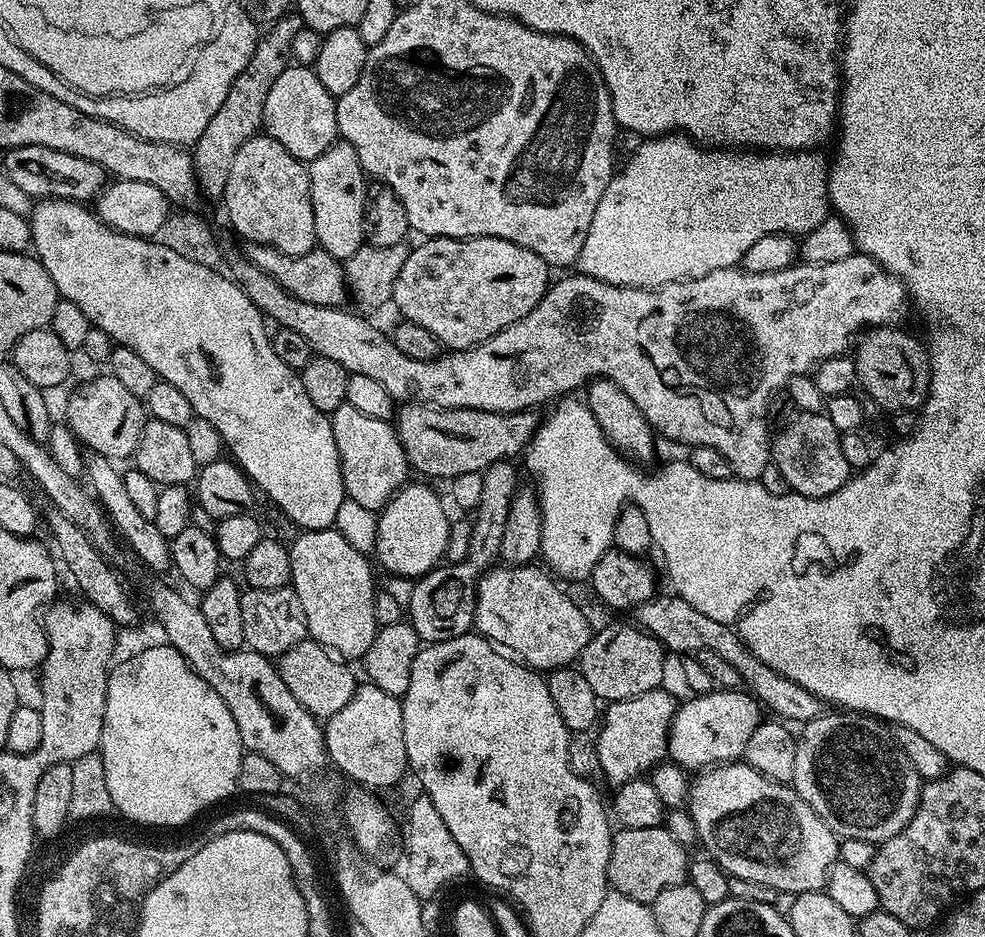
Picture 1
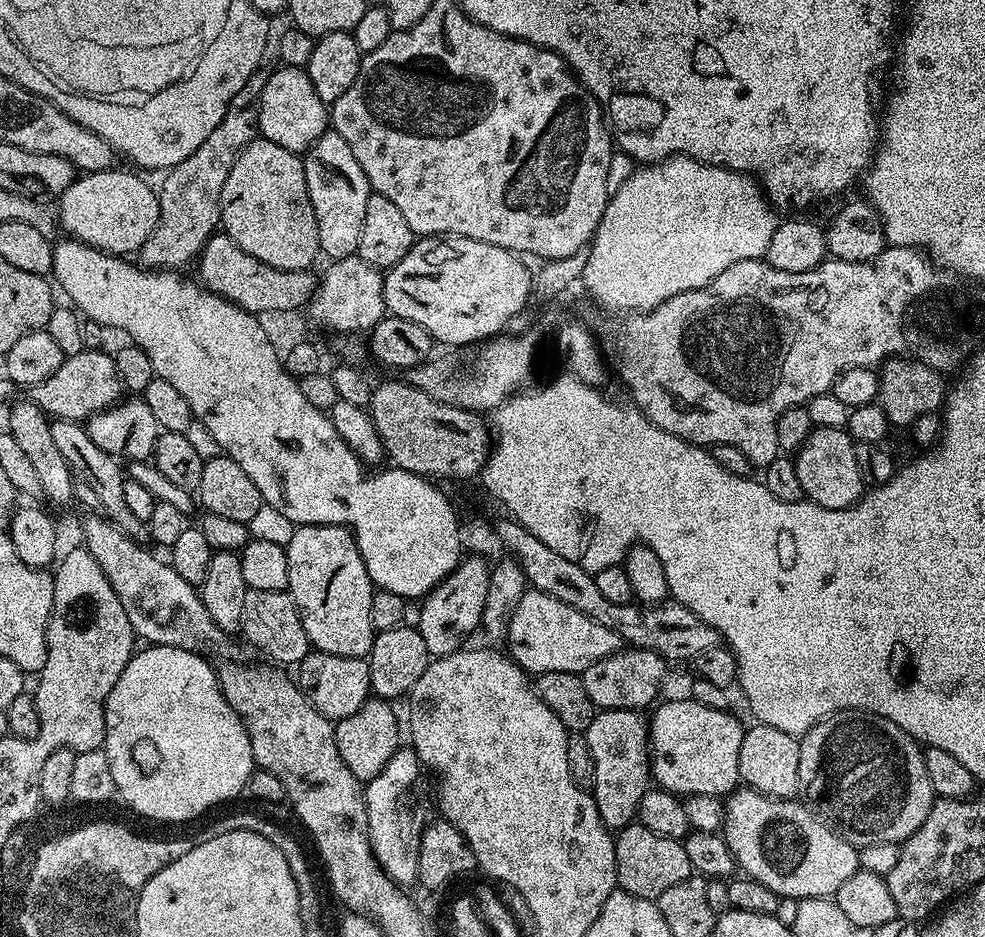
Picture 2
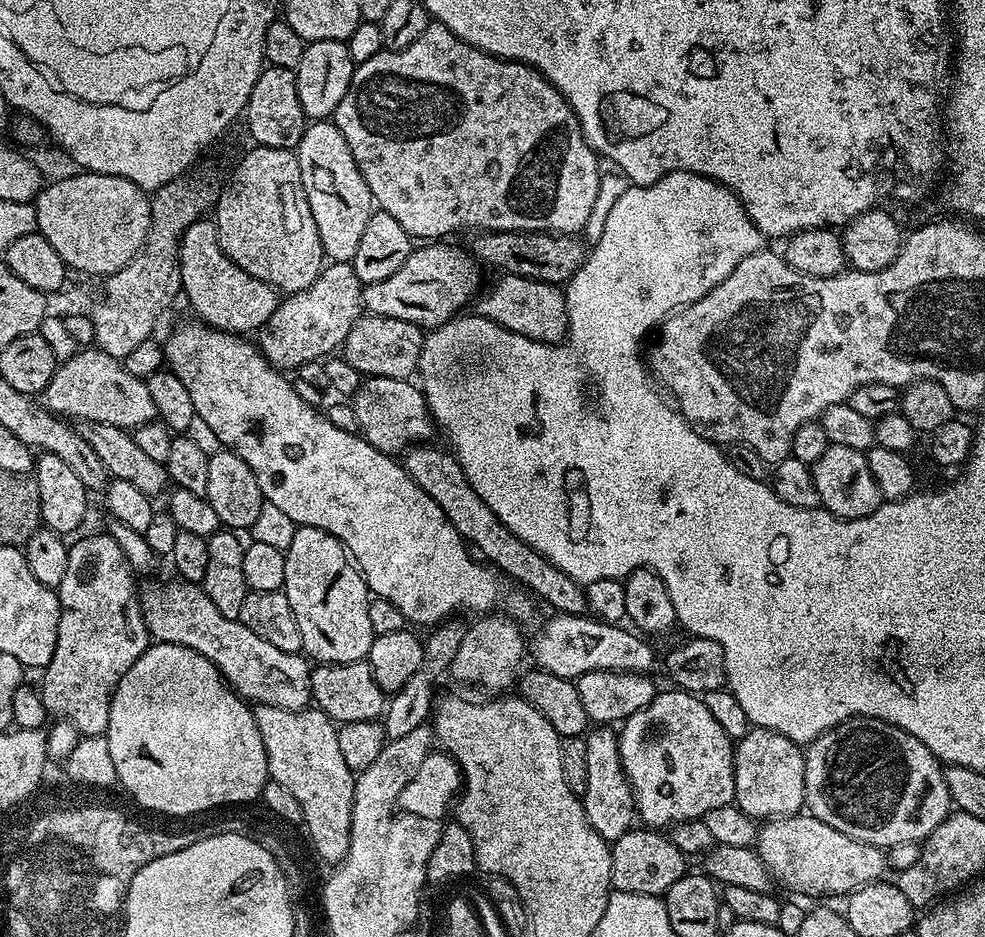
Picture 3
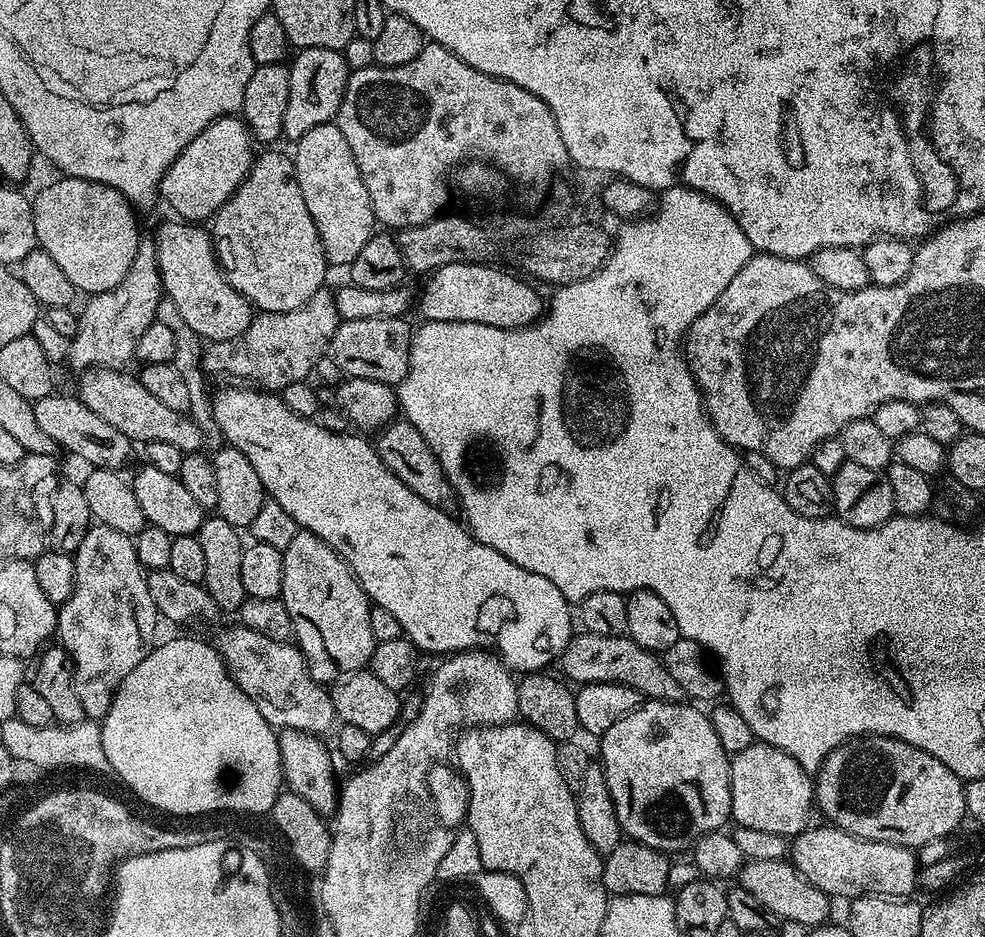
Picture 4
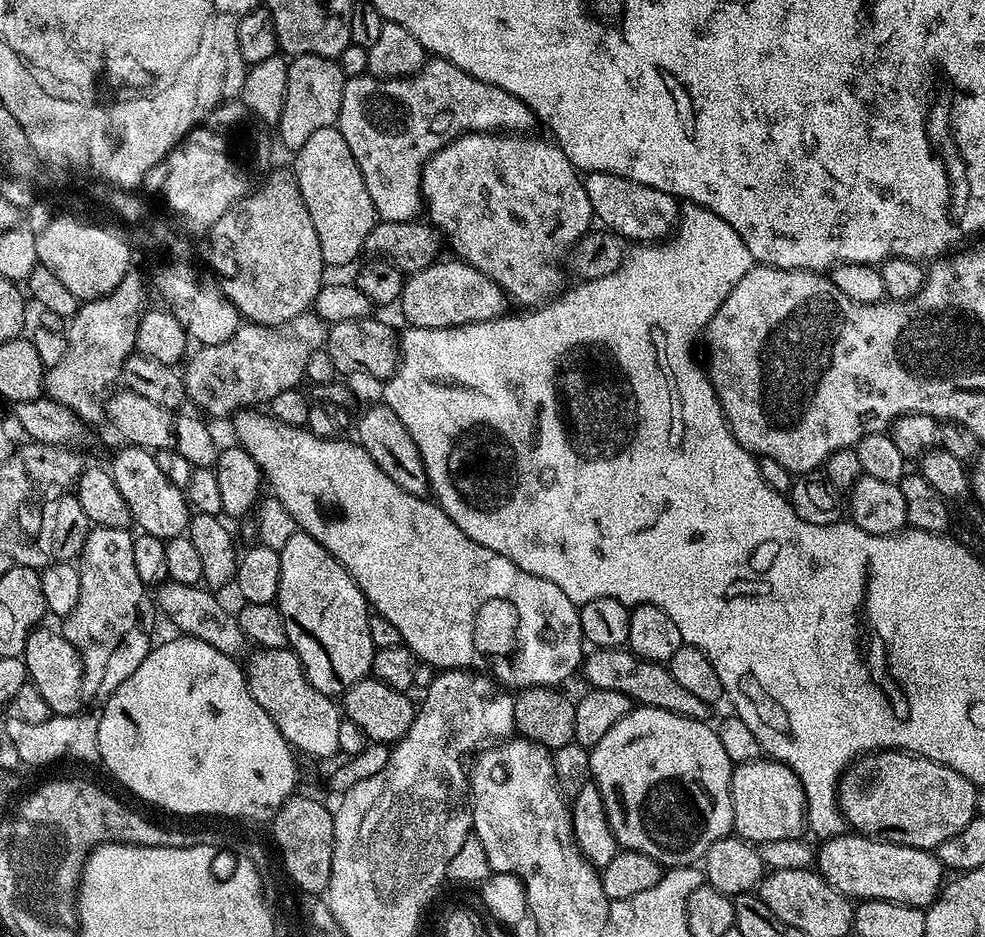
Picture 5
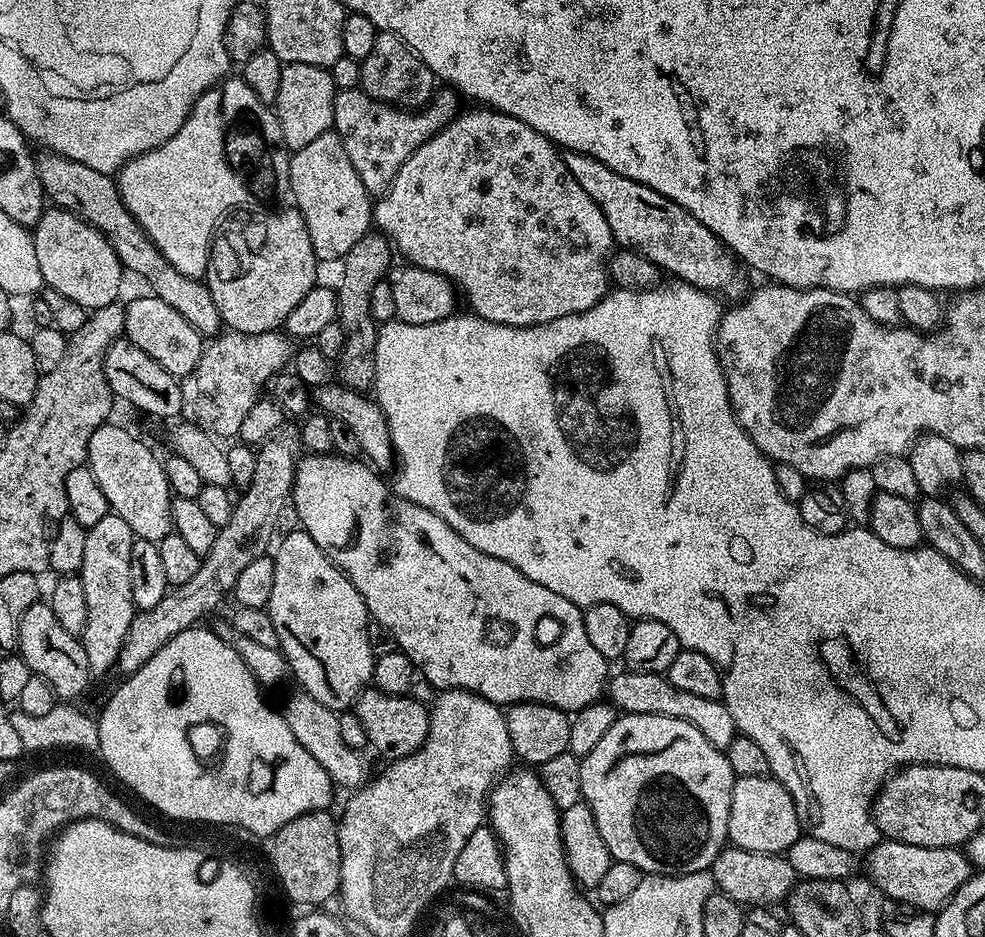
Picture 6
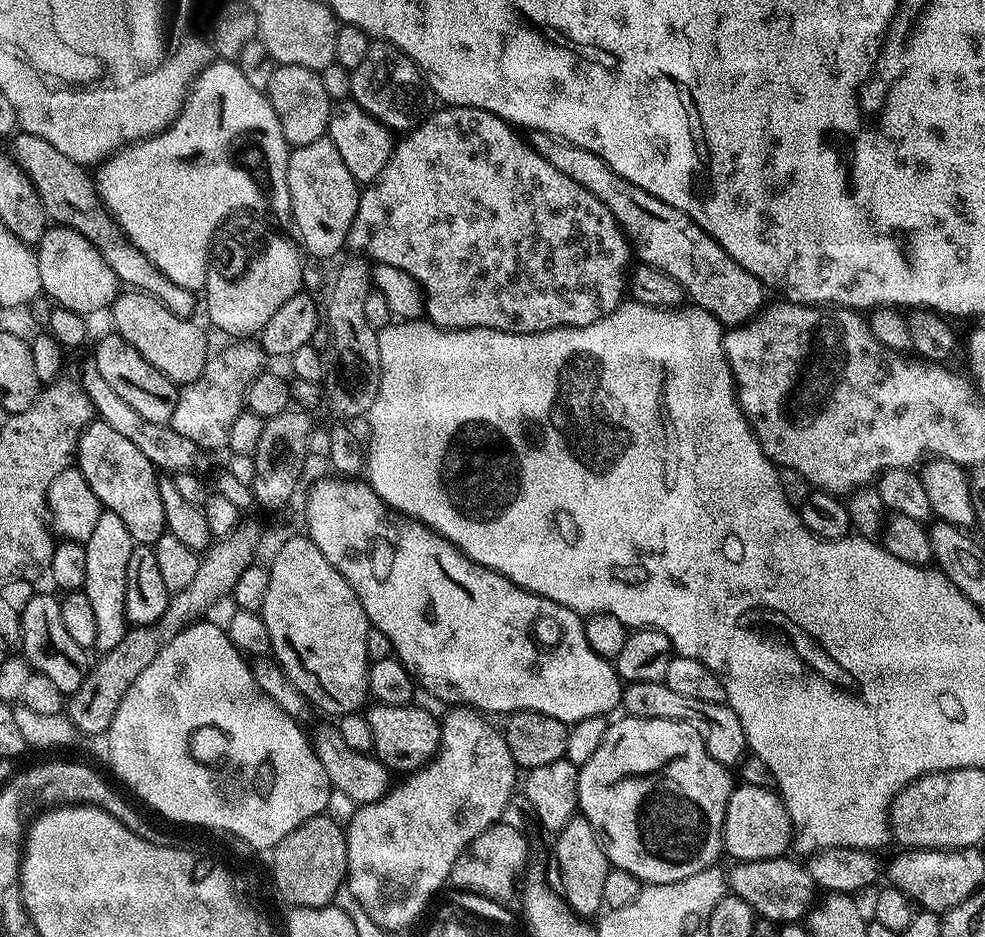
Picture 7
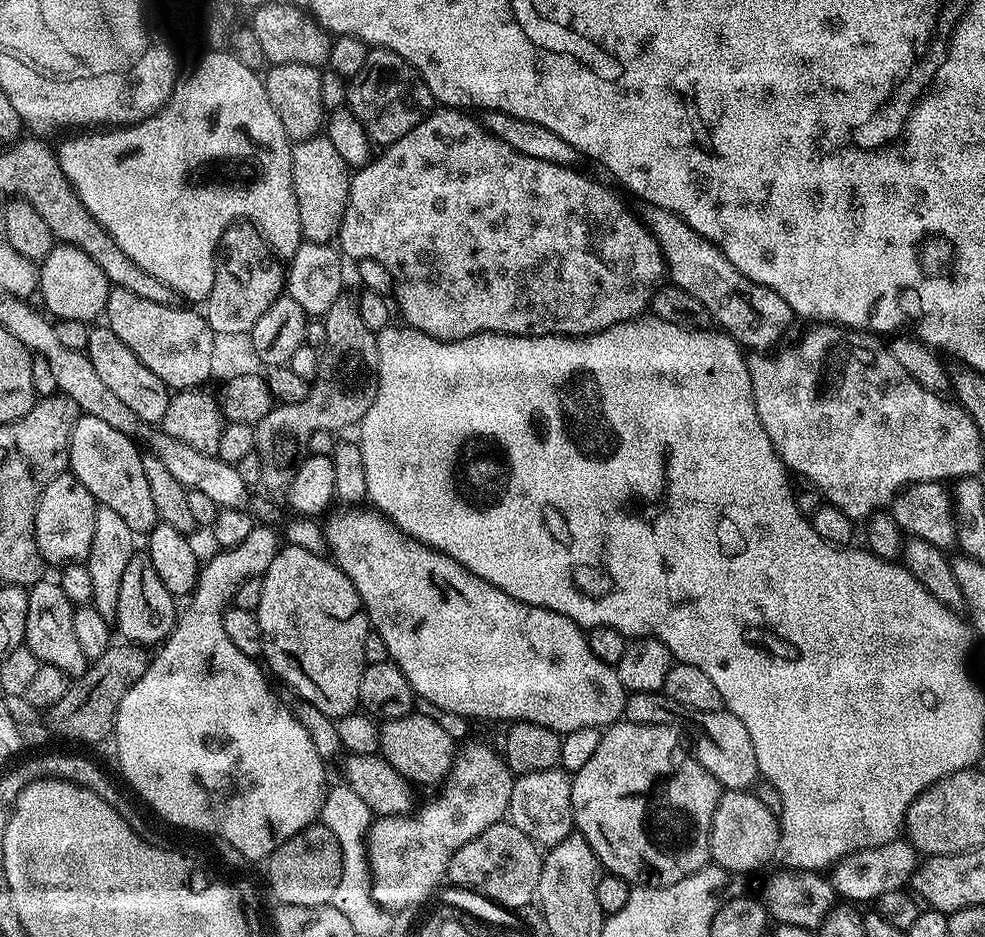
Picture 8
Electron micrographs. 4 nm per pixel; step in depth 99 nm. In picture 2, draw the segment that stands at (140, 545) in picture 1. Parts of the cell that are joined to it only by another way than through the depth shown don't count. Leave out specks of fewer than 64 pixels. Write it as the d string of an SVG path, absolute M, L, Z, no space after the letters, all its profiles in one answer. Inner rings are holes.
M53 419L51 425L54 446L58 446L58 451L61 452L62 458L66 458L73 473L79 479L85 480L90 485L90 490L94 490L94 495L98 497L100 503L100 512L132 540L147 541L149 539L147 523L134 518L130 505L126 503L126 490L124 489L126 472L121 461L115 456L106 454L106 450L102 450L102 446L95 444L94 438L90 438L88 429L83 423L74 420Z

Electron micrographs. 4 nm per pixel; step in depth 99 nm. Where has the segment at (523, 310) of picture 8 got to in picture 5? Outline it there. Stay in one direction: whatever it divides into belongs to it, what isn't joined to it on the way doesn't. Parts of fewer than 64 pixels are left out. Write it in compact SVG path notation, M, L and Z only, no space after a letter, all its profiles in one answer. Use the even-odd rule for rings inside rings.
M473 130L465 135L457 136L451 140L445 148L440 148L433 156L424 163L424 169L420 175L420 194L423 207L426 209L427 219L433 229L441 237L448 239L448 244L453 248L455 259L463 260L465 264L474 266L486 278L490 278L504 292L509 301L512 300L524 310L541 307L552 303L565 291L564 286L564 259L569 259L570 253L585 235L587 235L594 224L590 198L586 198L586 190L581 173L566 158L566 154L555 143L547 139L535 140L528 134L497 134L492 130Z

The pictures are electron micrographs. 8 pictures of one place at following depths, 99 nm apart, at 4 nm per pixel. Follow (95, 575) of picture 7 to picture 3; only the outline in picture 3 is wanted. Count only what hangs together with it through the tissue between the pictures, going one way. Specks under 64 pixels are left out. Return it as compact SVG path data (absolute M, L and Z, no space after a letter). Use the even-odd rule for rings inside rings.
M99 534L100 536L84 536L81 535L79 538L81 540L71 541L68 544L68 557L66 558L66 574L62 577L62 582L60 583L58 589L58 595L60 597L60 617L58 618L58 642L54 646L54 658L50 658L50 662L48 663L48 667L43 669L42 676L44 676L44 684L41 683L39 685L40 697L42 698L42 702L46 706L46 710L56 718L63 718L68 721L68 723L73 724L77 730L80 731L81 737L85 736L103 736L108 731L108 719L110 718L110 702L112 701L112 695L114 694L114 690L118 686L118 682L122 678L122 674L126 674L126 670L130 670L130 666L134 666L134 662L138 662L138 658L141 656L147 648L150 646L150 637L148 634L148 627L146 626L146 622L144 621L144 615L142 614L142 606L140 605L140 594L138 591L138 583L136 584L137 577L134 575L132 571L132 567L128 564L128 559L126 558L126 554L122 554L122 546L118 546L118 542L114 542L114 538L110 538L106 534Z

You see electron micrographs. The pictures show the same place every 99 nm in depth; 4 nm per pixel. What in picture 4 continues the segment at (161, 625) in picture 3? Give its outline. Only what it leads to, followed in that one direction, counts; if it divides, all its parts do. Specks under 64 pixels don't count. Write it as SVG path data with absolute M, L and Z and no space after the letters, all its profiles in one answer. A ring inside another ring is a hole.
M243 626L228 628L220 636L218 651L224 660L228 673L232 675L232 680L248 697L258 710L262 710L262 718L277 730L293 728L313 734L324 734L324 731L337 723L338 717L332 705L331 691L325 685L319 684L308 672L308 667L304 661L304 656L295 643L274 642L274 638L266 638L266 634L258 634L254 630Z

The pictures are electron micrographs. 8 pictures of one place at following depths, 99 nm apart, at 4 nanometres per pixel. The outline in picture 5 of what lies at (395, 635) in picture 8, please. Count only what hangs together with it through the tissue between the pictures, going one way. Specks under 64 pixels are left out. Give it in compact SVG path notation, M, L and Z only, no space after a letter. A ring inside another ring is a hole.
M241 410L235 413L235 420L236 436L240 439L237 440L239 447L246 449L250 458L254 458L254 462L258 462L267 487L268 484L272 487L271 495L276 497L278 502L282 502L287 510L290 510L299 531L314 537L351 574L356 585L362 590L364 599L374 609L375 615L386 618L398 629L404 647L409 648L415 654L417 661L430 664L436 670L453 668L475 670L491 676L497 684L507 686L512 690L560 686L563 680L568 680L575 672L577 675L581 671L586 659L586 641L580 625L580 613L577 605L572 604L570 598L566 598L566 594L562 594L562 590L558 590L558 586L554 586L554 582L546 582L546 578L526 574L526 570L522 570L514 562L510 562L510 558L506 558L502 554L474 542L466 534L462 534L462 530L458 530L458 526L454 526L452 519L441 510L439 504L431 499L415 496L402 490L402 486L398 486L398 482L394 482L394 478L387 476L382 471L382 466L378 466L378 462L374 462L374 458L370 458L370 454L366 454L364 447L355 439L318 438L309 432L307 427L286 426L260 410Z

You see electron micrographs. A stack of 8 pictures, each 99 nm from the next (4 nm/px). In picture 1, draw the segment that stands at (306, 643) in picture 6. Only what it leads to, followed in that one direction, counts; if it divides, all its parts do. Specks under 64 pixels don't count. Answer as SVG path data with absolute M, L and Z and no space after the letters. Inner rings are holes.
M335 527L313 528L299 535L288 549L292 571L290 587L298 594L298 602L302 602L308 635L337 657L359 661L366 650L370 650L378 627L374 618L378 585L372 581L369 557L356 550Z

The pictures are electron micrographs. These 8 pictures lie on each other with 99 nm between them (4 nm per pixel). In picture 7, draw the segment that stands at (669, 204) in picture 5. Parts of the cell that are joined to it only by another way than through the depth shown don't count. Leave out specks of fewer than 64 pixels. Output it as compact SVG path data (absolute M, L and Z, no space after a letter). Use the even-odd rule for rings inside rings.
M534 128L527 133L526 139L535 152L542 154L542 158L554 166L554 170L562 170L566 178L574 178L578 186L590 190L594 198L601 200L629 239L640 246L640 260L680 283L687 292L687 299L695 307L706 310L724 326L741 326L760 316L766 304L766 285L734 262L734 258L722 250L718 241L682 214L682 210L674 210L674 206L662 202L662 198L654 198L654 194L642 190L642 186L634 186L634 182L622 178L622 174L598 158L598 154L590 154L590 150L582 146L574 146L574 142L558 138L558 134Z

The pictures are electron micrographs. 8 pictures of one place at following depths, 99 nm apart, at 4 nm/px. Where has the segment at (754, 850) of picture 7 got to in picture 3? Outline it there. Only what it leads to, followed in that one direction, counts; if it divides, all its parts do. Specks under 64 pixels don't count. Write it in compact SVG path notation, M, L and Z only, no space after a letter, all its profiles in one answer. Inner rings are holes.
M749 727L747 734L735 741L732 754L736 807L757 822L797 815L804 808L806 794L804 753L801 745L774 730Z

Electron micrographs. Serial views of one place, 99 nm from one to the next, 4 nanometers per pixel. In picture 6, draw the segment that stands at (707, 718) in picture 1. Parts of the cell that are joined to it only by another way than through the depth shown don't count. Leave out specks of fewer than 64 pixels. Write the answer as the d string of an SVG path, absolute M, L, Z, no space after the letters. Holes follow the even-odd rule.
M620 714L614 726L606 730L606 734L598 741L598 746L590 750L580 761L582 774L582 790L580 795L585 804L590 806L594 814L594 822L598 822L598 834L602 834L602 842L606 842L606 850L610 850L615 862L630 862L630 866L638 866L641 873L657 876L685 876L691 872L708 872L718 854L726 847L728 840L728 819L730 818L730 794L734 790L736 775L728 761L725 749L715 748L708 741L706 734L698 730L690 722L682 718L666 718L658 714Z

